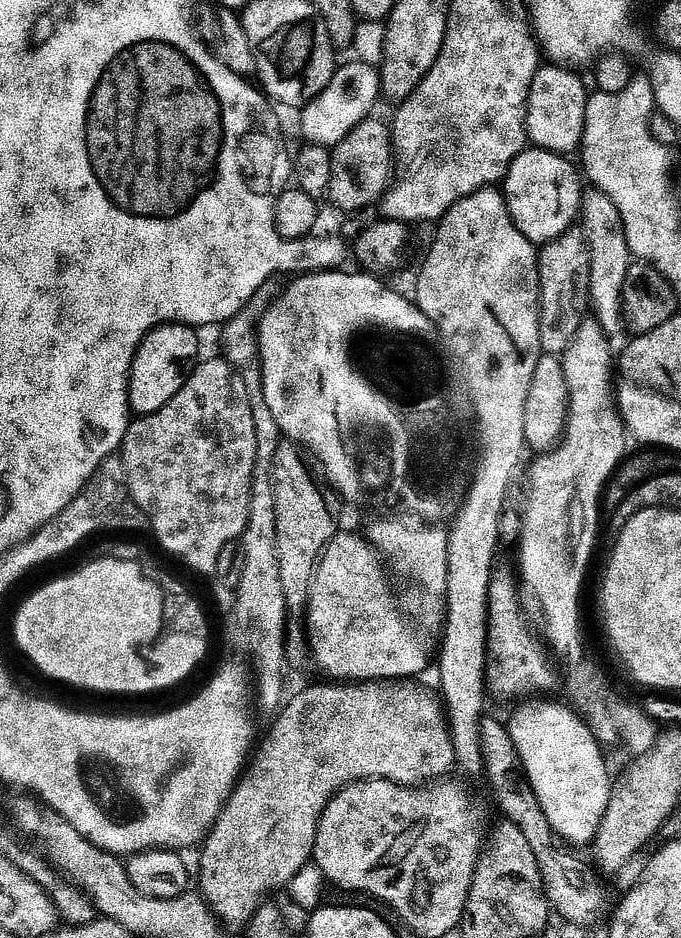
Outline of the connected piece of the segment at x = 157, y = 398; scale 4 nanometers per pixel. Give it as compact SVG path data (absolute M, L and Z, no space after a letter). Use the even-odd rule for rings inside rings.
M162 324L144 337L128 379L128 406L137 417L162 410L162 406L166 406L166 402L170 402L170 398L184 388L201 359L200 340L196 332L195 327L186 324Z

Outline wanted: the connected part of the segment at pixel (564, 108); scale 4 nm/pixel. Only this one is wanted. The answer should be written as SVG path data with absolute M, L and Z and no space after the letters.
M564 66L537 67L536 77L532 80L530 94L528 95L528 138L535 147L544 149L545 152L559 152L572 154L579 149L584 142L584 123L586 122L586 106L590 88L584 85L580 76L575 76L575 71Z

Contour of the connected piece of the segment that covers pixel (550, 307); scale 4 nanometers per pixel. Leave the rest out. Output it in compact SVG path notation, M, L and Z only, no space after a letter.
M575 232L559 236L539 251L540 347L545 353L560 354L578 334L578 326L589 315L589 254L583 237Z

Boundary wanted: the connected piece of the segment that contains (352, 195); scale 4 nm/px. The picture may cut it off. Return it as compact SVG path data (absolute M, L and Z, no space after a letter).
M376 119L363 120L340 144L331 149L332 169L330 170L330 182L326 192L329 198L331 196L333 206L341 208L344 212L356 212L366 204L372 203L373 205L387 191L394 164L392 133L387 123L383 124L382 121Z

